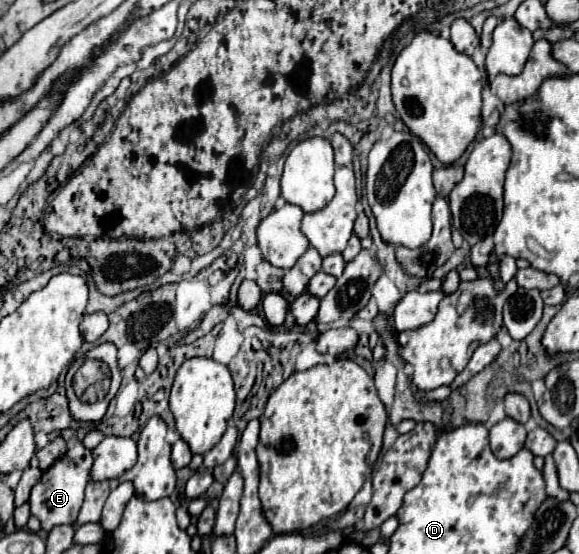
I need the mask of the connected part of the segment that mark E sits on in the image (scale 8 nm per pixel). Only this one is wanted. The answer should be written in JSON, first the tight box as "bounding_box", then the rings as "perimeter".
{"bounding_box":[29,442,93,532],"perimeter":[[[77,442],[73,448],[69,448],[63,454],[63,458],[59,458],[55,462],[55,466],[51,466],[51,470],[43,472],[41,480],[33,486],[31,498],[29,498],[31,514],[39,518],[43,530],[49,532],[53,526],[77,522],[77,514],[79,514],[81,504],[83,504],[83,492],[85,492],[85,486],[89,480],[91,464],[93,464],[91,450],[87,450],[81,442]]]}

